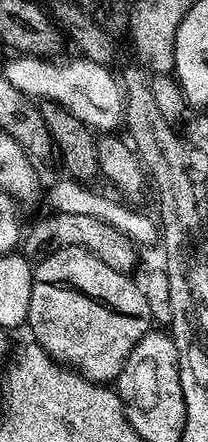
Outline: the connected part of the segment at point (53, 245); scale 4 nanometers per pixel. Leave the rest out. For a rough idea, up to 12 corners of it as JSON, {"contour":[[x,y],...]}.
{"contour":[[46,213],[28,224],[19,251],[40,261],[64,247],[132,272],[138,251],[109,224]]}

